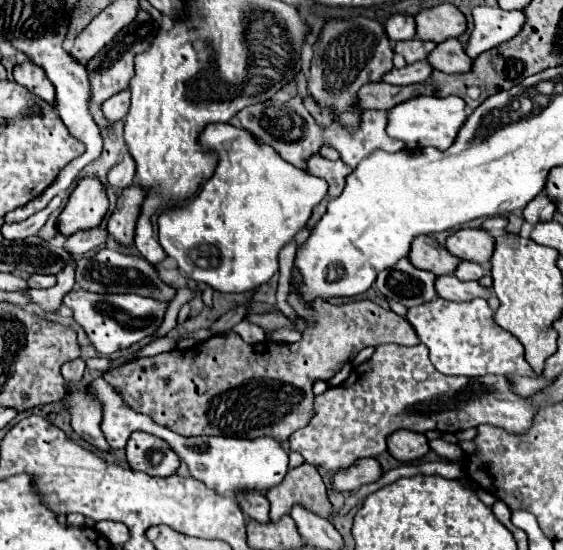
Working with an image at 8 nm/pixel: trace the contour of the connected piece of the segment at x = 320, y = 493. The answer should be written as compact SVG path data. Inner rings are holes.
M312 464L292 468L276 488L268 490L266 498L270 502L270 520L280 520L290 512L292 504L302 504L324 518L332 516L326 484L322 482L318 470L312 468Z

